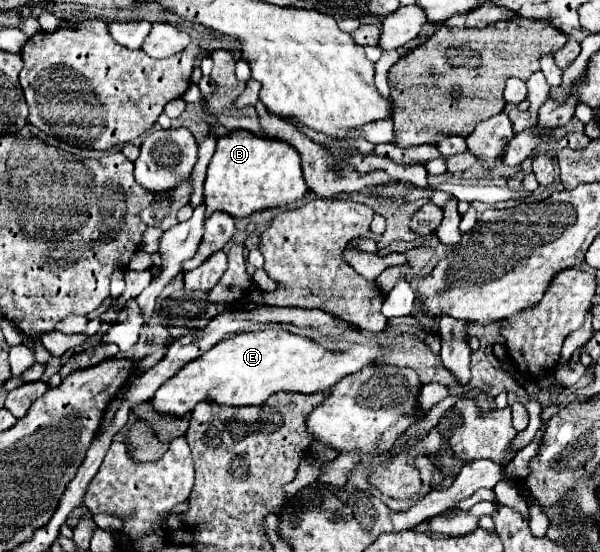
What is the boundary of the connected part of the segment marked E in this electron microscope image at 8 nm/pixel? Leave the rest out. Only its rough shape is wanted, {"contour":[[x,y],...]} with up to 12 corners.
{"contour":[[283,329],[223,339],[157,389],[151,409],[261,405],[317,393],[389,351],[329,353]]}

